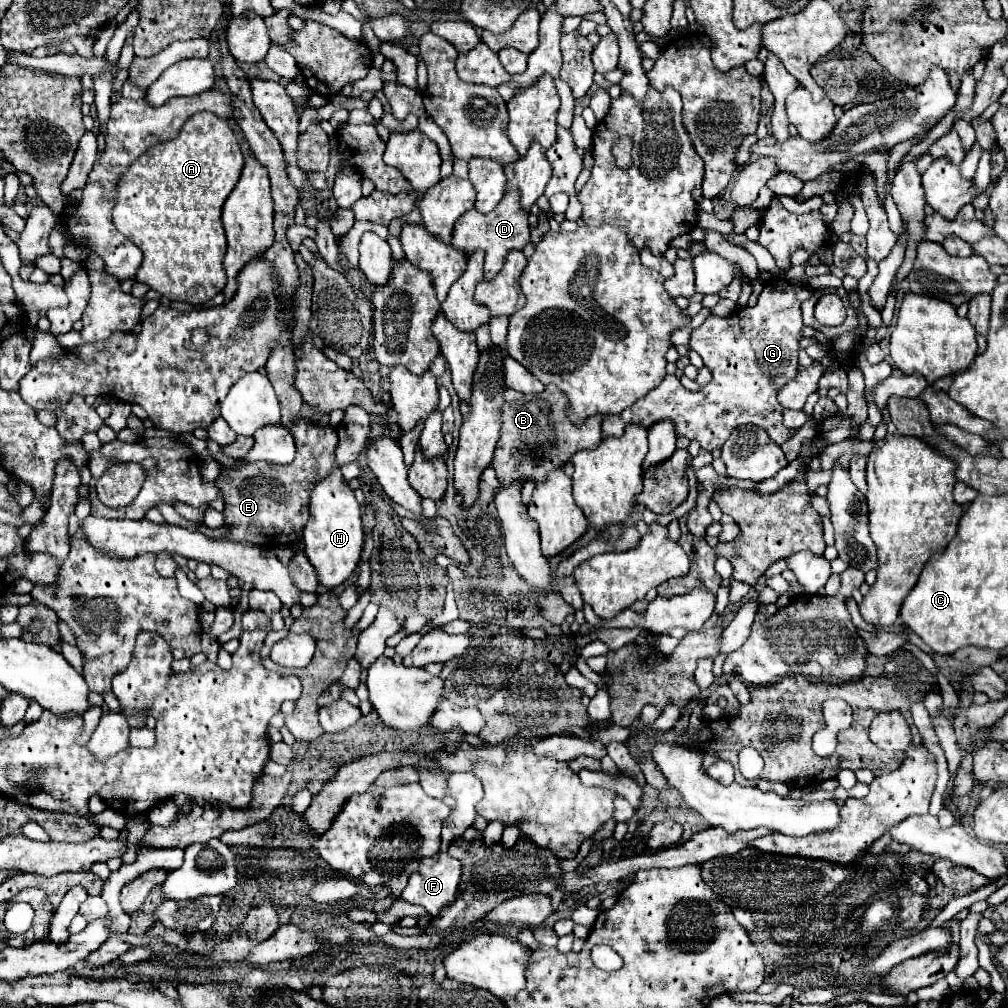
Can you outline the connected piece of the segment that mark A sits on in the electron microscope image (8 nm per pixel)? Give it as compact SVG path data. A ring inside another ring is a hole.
M203 111L193 115L175 139L157 143L127 169L117 185L113 223L143 251L143 263L135 277L139 283L149 285L153 291L165 295L171 301L187 301L191 305L201 305L223 291L227 283L223 269L227 241L221 223L221 207L235 189L243 165L245 159L229 123L219 119L215 113Z

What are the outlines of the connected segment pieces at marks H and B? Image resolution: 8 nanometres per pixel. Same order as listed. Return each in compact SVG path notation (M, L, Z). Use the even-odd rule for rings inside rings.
M339 469L315 485L311 493L311 515L303 531L303 541L305 555L315 567L317 579L323 587L331 589L345 583L359 565L359 555L363 549L361 505L355 501L355 495L347 487Z
M547 385L545 391L535 395L505 389L503 399L503 425L493 459L493 469L501 487L507 487L509 483L519 483L523 487L525 481L533 481L533 485L539 485L551 471L561 469L577 451L595 449L603 439L601 415L593 415L581 427L567 423L567 397L557 387Z

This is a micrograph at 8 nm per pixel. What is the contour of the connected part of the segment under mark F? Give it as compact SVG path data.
M449 853L423 857L419 861L419 871L411 873L401 899L425 907L429 915L435 917L445 905L455 901L459 877L461 863Z

